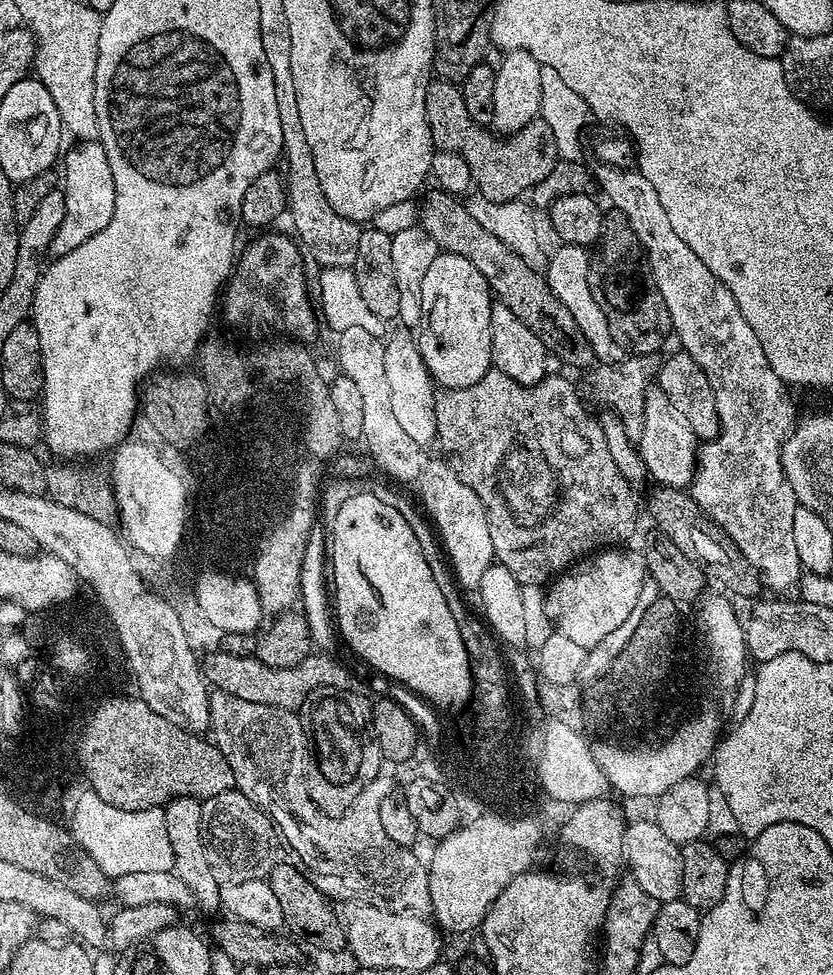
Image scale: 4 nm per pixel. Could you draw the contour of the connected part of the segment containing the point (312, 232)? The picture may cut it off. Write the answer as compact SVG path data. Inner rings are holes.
M262 30L262 50L266 50L266 62L270 62L270 74L274 74L274 94L278 98L278 118L282 118L282 175L288 189L288 207L296 225L297 239L303 249L313 256L321 269L349 268L357 260L358 241L362 228L357 221L342 218L322 191L318 182L318 170L314 167L314 154L306 146L302 126L298 118L298 98L294 90L294 78L290 74L290 30Z

